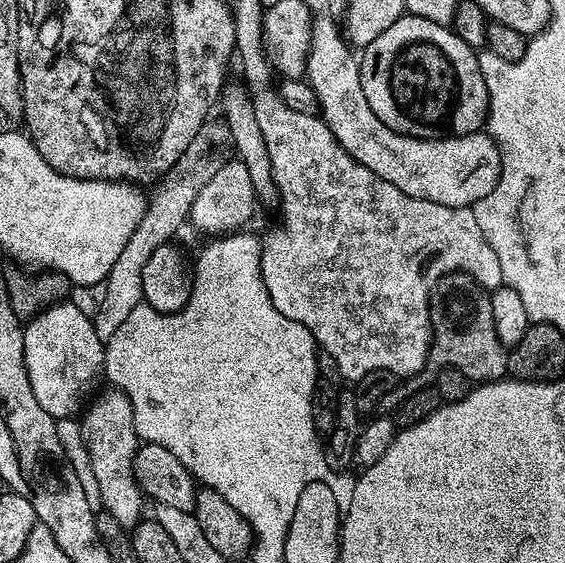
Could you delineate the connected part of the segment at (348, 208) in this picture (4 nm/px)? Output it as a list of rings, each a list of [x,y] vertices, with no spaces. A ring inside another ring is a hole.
[[[277,93],[253,95],[256,108],[256,120],[260,123],[260,132],[263,133],[264,148],[268,150],[268,160],[272,162],[272,176],[276,180],[276,188],[282,206],[282,227],[279,230],[270,230],[261,239],[262,279],[264,288],[268,288],[268,296],[275,308],[290,320],[296,320],[308,328],[313,336],[317,349],[328,352],[336,360],[343,379],[357,380],[377,370],[387,370],[395,376],[409,376],[419,374],[426,366],[426,357],[430,355],[430,293],[434,286],[446,274],[467,274],[475,278],[483,290],[489,292],[503,285],[500,272],[500,260],[496,260],[496,252],[492,252],[492,244],[484,240],[484,232],[480,232],[480,224],[476,224],[473,209],[468,206],[448,208],[444,204],[432,204],[432,200],[420,200],[416,196],[408,196],[408,192],[400,192],[400,188],[393,186],[388,180],[380,180],[376,172],[368,172],[332,136],[332,132],[322,121],[321,117],[305,115],[294,108],[286,106],[285,100]]]

